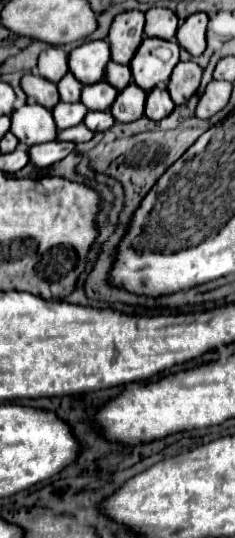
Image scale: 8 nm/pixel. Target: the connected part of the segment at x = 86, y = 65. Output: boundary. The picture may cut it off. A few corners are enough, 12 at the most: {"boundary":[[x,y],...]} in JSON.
{"boundary":[[104,40],[84,42],[68,58],[86,86],[106,78],[112,60]]}

